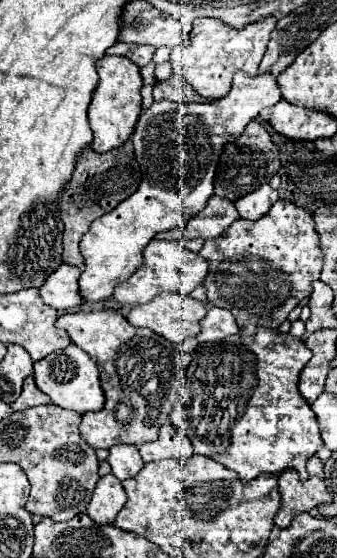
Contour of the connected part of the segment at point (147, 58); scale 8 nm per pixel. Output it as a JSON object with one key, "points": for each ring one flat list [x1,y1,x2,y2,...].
{"points":[[118,41,118,43,114,43,114,45,106,51,106,55,110,55,110,53,128,57,128,59,134,61,138,67,144,67,146,63,152,61,154,47,150,47,150,45,132,45,132,43,122,43,122,41]]}

